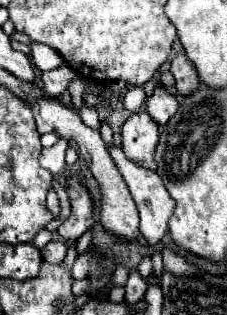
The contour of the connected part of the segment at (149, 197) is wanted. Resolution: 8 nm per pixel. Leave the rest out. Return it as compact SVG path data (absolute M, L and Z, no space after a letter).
M115 145L109 149L117 169L121 171L135 203L137 203L137 209L139 209L139 217L141 217L141 233L145 235L145 239L149 241L149 245L157 245L161 241L161 237L167 233L169 229L169 219L175 211L175 201L171 199L171 195L167 193L165 185L161 183L161 177L155 173L155 171L149 171L149 169L143 169L143 167L137 167L135 163L131 163L121 149L117 149Z

